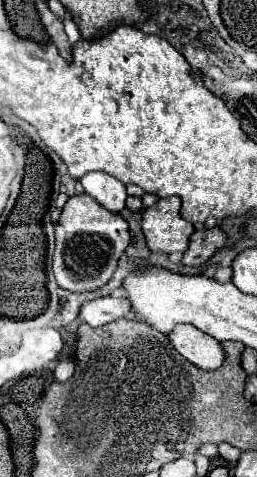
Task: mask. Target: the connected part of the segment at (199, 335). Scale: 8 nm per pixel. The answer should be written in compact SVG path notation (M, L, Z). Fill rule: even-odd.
M187 324L171 332L169 340L179 354L183 354L191 364L207 372L217 370L227 358L227 352L223 350L219 340L207 336L205 332L197 332L197 328L191 328Z

